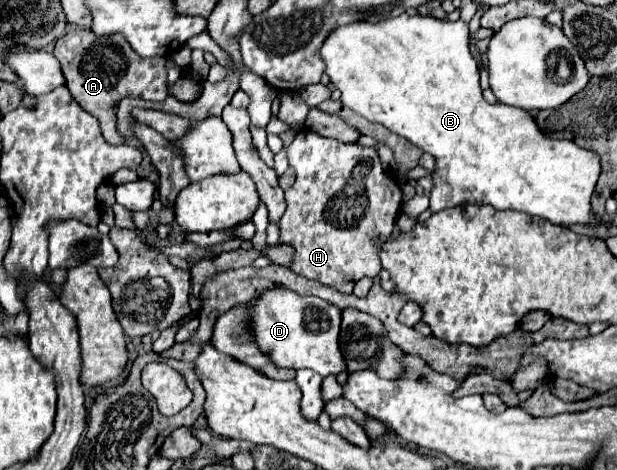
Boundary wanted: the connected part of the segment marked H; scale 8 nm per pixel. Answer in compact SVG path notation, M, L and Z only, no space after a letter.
M302 129L286 149L286 157L296 171L296 181L286 191L288 209L280 219L278 241L294 249L288 267L340 293L352 293L354 283L362 277L378 277L382 269L378 247L394 229L402 191L384 171L376 149L344 145Z

